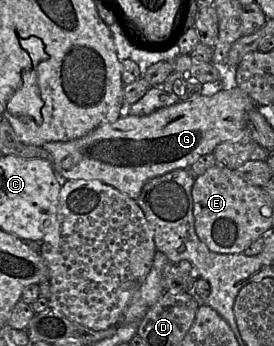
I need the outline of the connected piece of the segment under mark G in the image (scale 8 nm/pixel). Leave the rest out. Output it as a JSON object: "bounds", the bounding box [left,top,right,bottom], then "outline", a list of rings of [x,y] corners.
{"bounds":[42,88,257,200],"outline":[[[240,88],[204,96],[191,97],[149,115],[121,116],[113,123],[103,123],[86,135],[66,142],[47,142],[42,148],[52,156],[54,171],[66,180],[99,180],[136,200],[149,180],[176,169],[188,169],[201,156],[210,154],[224,141],[241,136],[246,128],[247,113],[257,107]]]}

